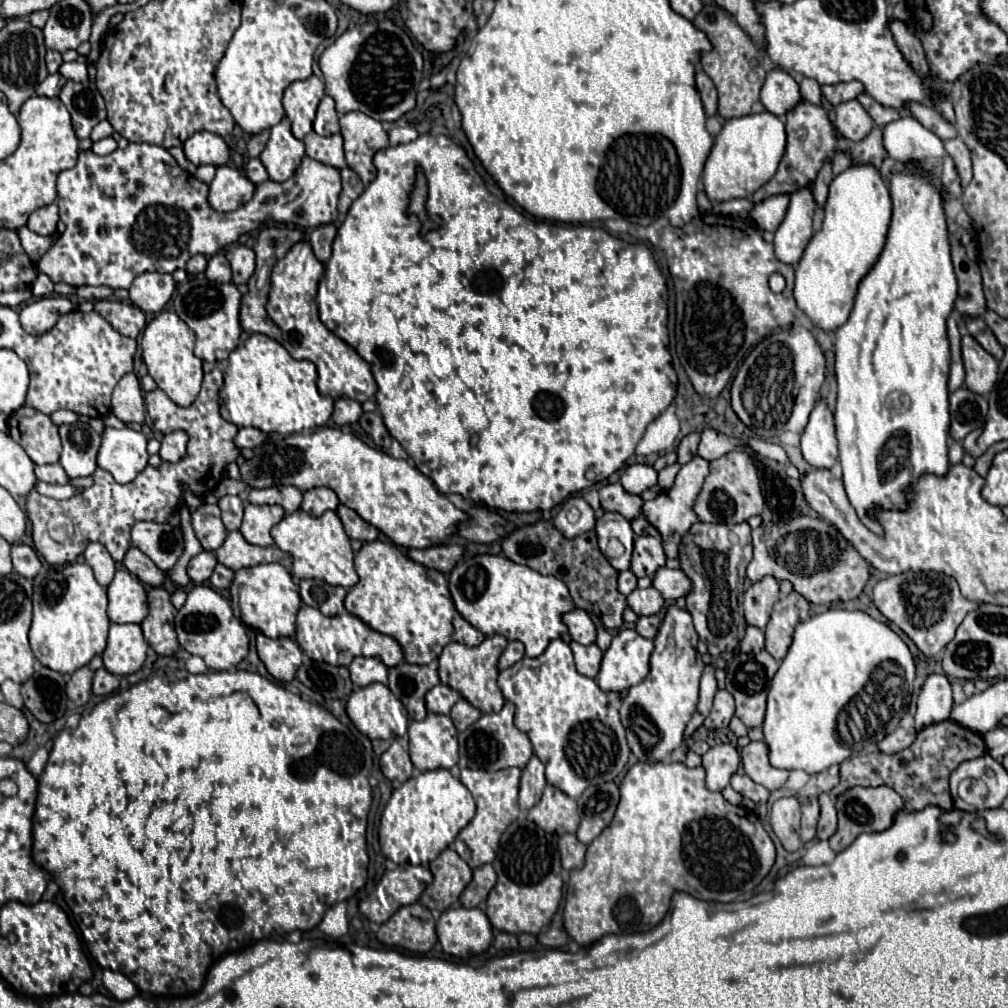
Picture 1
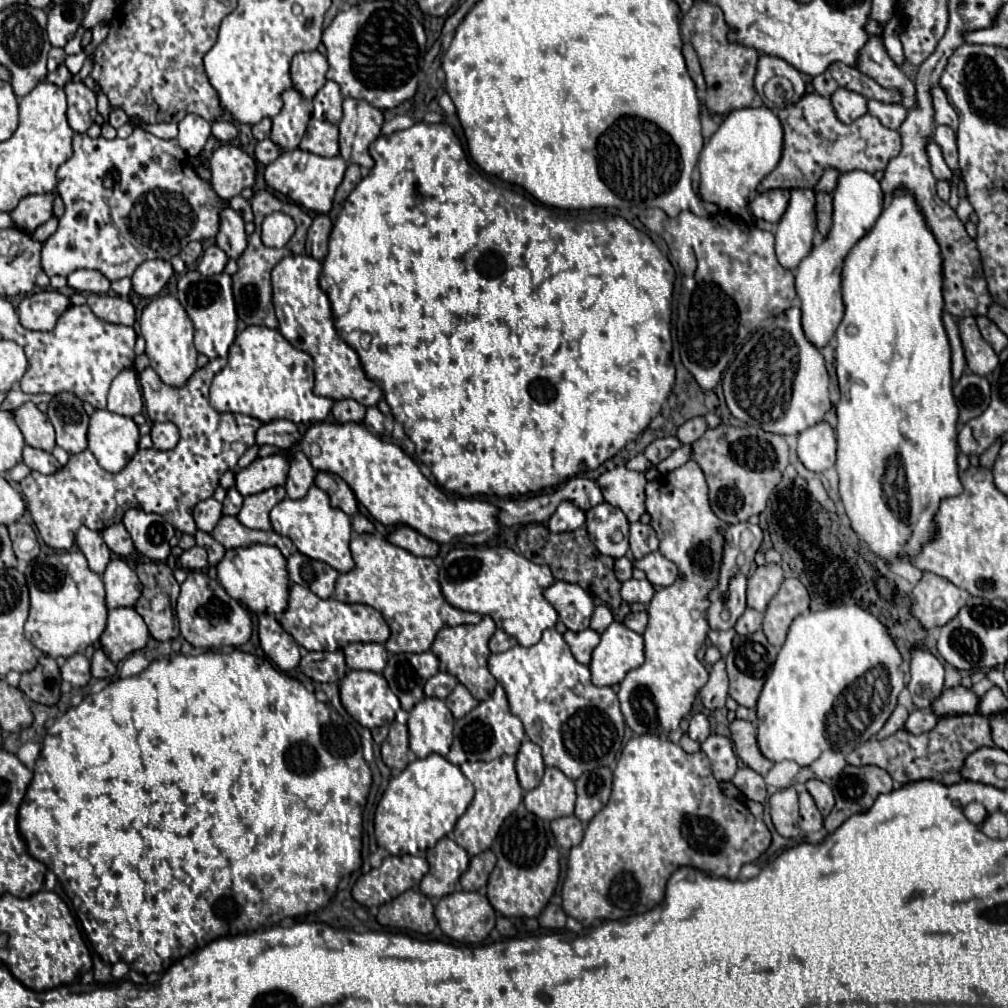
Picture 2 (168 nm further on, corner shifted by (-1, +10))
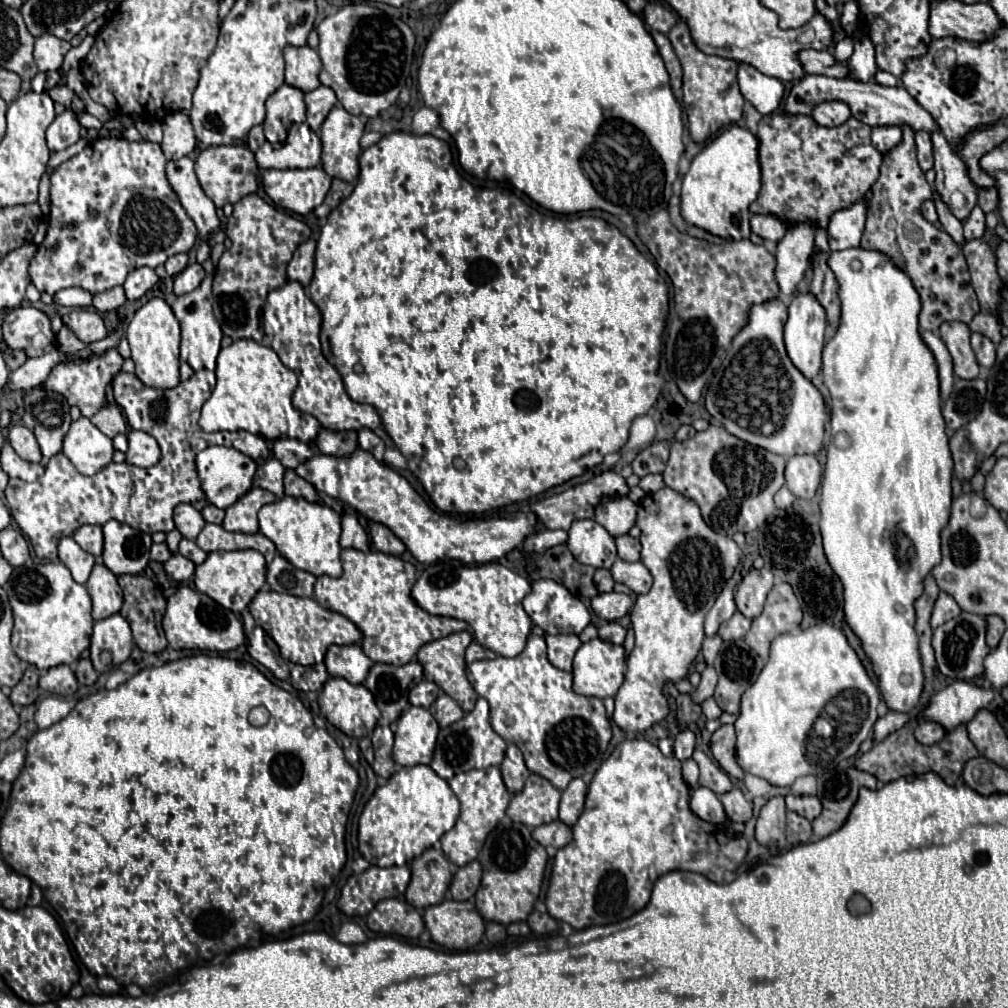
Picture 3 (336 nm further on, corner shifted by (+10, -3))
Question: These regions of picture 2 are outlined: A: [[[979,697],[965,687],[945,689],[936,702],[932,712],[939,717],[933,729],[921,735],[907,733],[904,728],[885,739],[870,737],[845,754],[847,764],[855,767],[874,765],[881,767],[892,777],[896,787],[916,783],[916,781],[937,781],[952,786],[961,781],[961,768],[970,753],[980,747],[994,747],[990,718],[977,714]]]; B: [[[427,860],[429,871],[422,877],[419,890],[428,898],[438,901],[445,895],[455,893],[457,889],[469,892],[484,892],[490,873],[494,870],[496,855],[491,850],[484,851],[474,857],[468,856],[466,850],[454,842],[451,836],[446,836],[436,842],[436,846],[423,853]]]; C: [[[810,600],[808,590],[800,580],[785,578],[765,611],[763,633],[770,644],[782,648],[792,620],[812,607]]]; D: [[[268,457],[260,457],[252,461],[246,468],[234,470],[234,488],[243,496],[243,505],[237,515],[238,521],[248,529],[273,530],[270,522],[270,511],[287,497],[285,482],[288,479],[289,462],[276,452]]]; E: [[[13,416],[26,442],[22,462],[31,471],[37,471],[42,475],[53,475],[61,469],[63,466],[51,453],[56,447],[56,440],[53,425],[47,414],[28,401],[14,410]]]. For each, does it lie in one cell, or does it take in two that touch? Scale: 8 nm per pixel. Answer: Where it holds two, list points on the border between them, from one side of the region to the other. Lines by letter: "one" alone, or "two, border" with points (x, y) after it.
A: two, border (976, 713), (944, 715), (939, 718)
B: two, border (471, 857), (466, 870), (459, 877), (458, 885), (460, 888)
C: one
D: two, border (284, 487), (274, 486), (243, 497)
E: two, border (26, 445), (38, 448), (50, 452)

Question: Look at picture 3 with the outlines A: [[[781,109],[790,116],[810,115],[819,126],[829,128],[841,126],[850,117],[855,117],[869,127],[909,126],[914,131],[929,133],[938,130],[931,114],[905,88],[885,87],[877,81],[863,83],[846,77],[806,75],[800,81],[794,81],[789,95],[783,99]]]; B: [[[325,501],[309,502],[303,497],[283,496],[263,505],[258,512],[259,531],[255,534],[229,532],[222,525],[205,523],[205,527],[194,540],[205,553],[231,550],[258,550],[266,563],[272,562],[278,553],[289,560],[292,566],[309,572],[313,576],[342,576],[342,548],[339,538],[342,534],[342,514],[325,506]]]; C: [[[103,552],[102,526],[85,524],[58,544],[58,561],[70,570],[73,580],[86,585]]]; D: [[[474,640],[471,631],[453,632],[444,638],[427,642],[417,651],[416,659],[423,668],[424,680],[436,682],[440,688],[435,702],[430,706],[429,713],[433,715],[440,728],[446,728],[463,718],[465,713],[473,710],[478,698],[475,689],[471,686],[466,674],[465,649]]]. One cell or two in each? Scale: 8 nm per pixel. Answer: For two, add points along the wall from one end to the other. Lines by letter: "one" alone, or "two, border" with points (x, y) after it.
A: two, border (810, 115), (811, 111), (821, 101), (839, 99), (850, 109), (852, 116)
B: two, border (260, 530), (270, 541), (278, 552)
C: two, border (72, 536), (83, 549), (91, 553), (98, 560)
D: two, border (440, 691), (452, 697), (465, 712)

